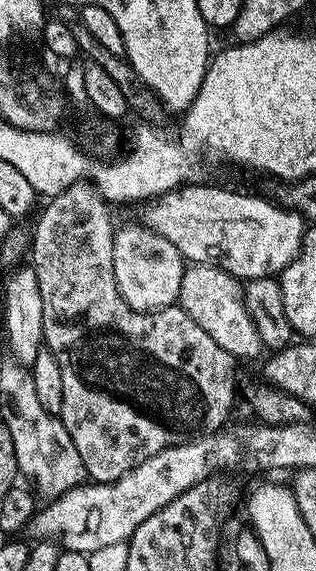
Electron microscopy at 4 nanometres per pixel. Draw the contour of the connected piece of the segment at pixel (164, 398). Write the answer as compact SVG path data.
M76 182L63 192L52 195L48 199L45 211L38 213L37 227L31 230L31 265L35 276L39 280L39 296L43 296L43 336L44 345L54 354L58 361L59 370L63 378L63 406L59 415L61 423L67 428L71 440L75 440L75 448L79 448L79 456L83 456L85 473L93 482L118 482L124 474L143 464L151 456L163 452L172 446L184 442L194 441L202 436L212 436L222 429L221 426L229 418L233 410L233 401L237 398L237 366L238 363L180 305L174 304L165 310L146 312L133 310L123 300L119 288L115 284L115 268L113 267L113 235L115 225L109 219L110 203L106 202L102 194L92 182Z

